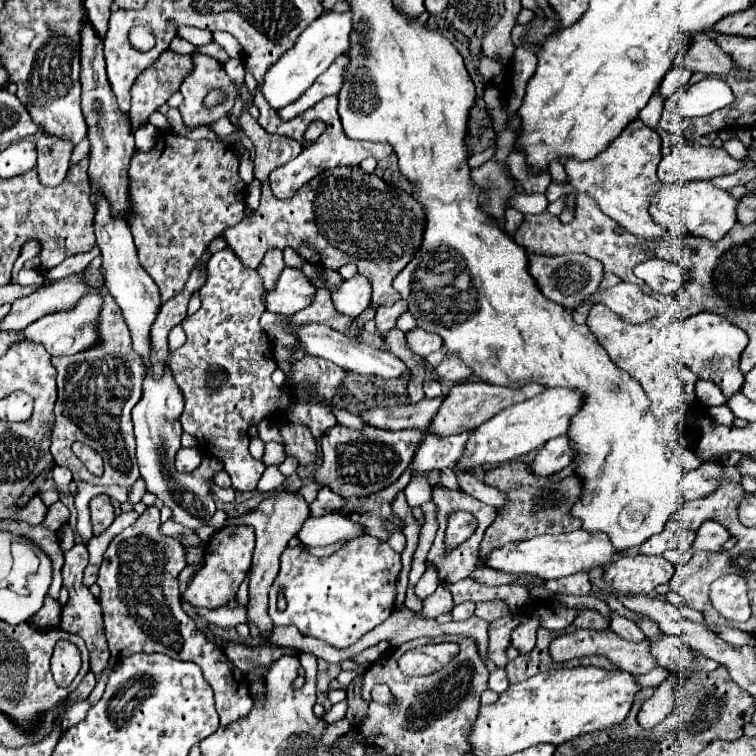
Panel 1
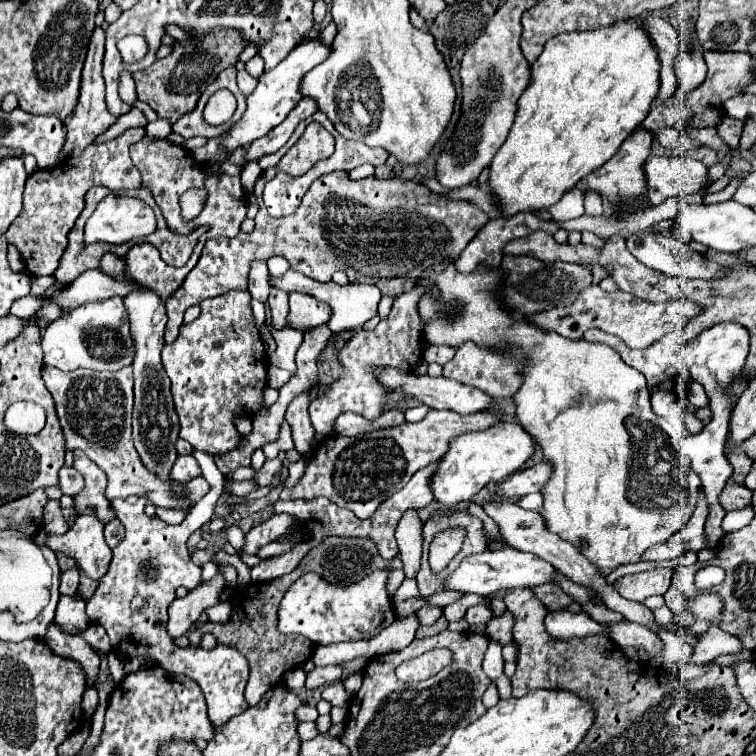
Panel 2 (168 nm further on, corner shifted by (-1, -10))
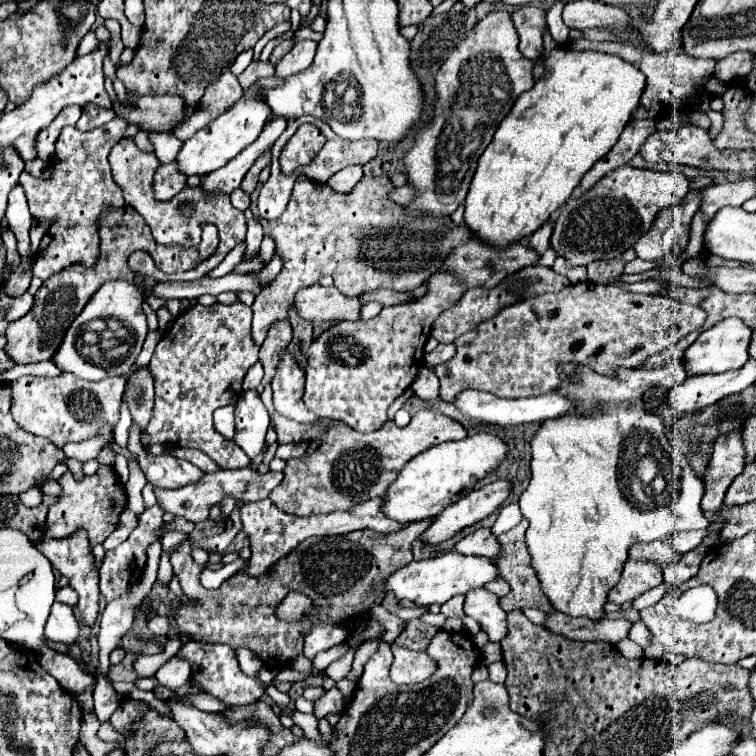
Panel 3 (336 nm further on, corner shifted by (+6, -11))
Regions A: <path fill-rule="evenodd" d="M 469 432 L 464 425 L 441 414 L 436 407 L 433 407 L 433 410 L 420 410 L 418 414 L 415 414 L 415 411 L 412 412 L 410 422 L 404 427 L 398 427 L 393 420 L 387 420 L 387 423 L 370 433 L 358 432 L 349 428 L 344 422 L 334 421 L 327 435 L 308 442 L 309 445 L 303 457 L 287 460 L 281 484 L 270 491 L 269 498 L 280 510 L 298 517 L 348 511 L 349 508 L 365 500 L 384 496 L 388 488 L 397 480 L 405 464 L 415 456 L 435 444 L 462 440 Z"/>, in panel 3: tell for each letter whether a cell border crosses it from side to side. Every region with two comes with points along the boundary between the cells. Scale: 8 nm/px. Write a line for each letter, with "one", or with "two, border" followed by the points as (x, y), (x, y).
A: one

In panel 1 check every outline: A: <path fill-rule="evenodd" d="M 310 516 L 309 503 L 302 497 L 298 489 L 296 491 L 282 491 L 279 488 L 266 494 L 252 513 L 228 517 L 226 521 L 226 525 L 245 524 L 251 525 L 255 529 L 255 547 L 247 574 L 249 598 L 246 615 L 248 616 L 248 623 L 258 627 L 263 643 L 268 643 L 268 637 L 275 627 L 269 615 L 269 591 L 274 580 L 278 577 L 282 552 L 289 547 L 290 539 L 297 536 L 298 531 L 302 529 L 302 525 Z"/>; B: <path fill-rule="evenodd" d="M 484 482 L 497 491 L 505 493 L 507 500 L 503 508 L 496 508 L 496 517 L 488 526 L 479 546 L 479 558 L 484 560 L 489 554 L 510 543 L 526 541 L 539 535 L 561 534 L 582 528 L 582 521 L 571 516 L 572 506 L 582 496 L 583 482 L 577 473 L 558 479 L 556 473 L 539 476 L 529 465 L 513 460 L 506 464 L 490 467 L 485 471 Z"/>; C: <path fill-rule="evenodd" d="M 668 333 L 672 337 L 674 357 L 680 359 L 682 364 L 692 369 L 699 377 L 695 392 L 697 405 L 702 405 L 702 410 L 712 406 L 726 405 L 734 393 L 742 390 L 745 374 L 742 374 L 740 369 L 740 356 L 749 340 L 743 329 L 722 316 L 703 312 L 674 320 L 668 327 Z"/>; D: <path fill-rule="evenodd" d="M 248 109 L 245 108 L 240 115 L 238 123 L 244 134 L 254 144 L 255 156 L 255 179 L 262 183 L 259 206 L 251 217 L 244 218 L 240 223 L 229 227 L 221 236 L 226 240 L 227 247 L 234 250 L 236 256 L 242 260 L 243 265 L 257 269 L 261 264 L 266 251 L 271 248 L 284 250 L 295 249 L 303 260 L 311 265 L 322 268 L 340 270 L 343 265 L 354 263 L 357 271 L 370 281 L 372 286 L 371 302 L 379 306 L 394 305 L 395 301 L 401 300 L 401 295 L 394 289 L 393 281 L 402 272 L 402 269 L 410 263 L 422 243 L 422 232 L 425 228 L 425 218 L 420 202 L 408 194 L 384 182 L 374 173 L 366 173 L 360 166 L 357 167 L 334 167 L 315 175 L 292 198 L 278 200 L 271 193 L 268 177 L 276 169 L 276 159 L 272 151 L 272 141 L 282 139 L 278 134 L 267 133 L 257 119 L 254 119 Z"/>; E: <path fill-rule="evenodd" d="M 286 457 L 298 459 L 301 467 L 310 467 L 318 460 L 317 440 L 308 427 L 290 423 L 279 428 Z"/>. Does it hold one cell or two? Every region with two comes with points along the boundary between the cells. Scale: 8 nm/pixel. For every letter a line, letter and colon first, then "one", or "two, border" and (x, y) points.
A: one
B: one
C: two, border (699, 379), (712, 381), (728, 398)
D: one
E: one

